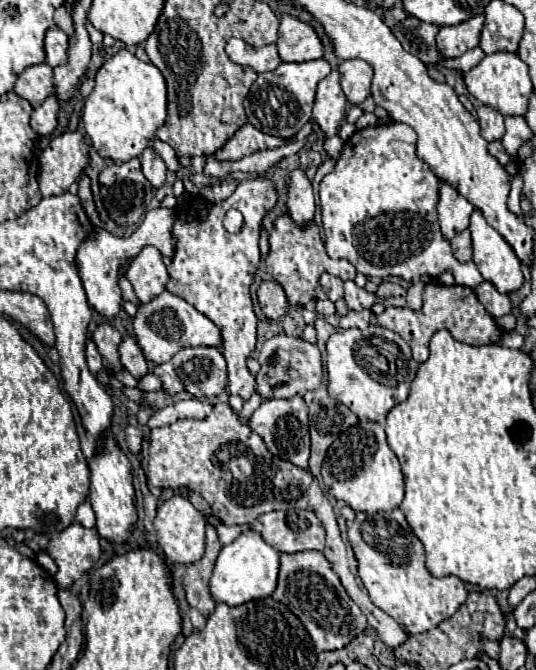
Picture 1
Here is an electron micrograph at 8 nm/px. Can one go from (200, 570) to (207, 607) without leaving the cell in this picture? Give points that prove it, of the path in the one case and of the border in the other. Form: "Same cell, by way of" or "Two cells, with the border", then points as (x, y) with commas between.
Same cell, by way of (204, 588)

